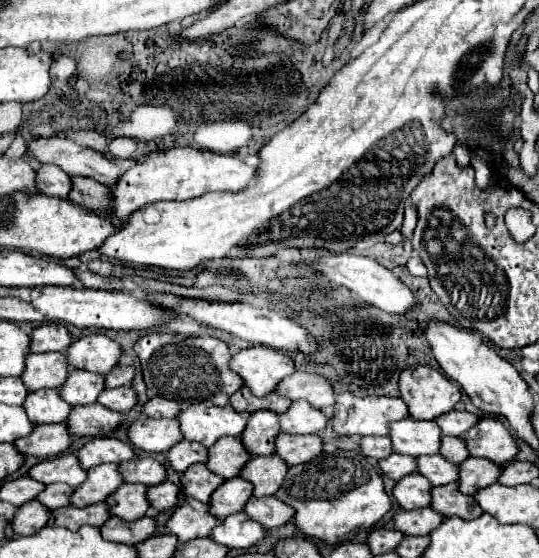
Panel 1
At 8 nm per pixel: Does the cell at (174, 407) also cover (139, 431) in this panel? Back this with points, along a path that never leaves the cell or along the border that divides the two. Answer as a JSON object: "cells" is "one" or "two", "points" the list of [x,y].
{"cells":"two","points":[[143,415],[157,419],[178,419]]}

